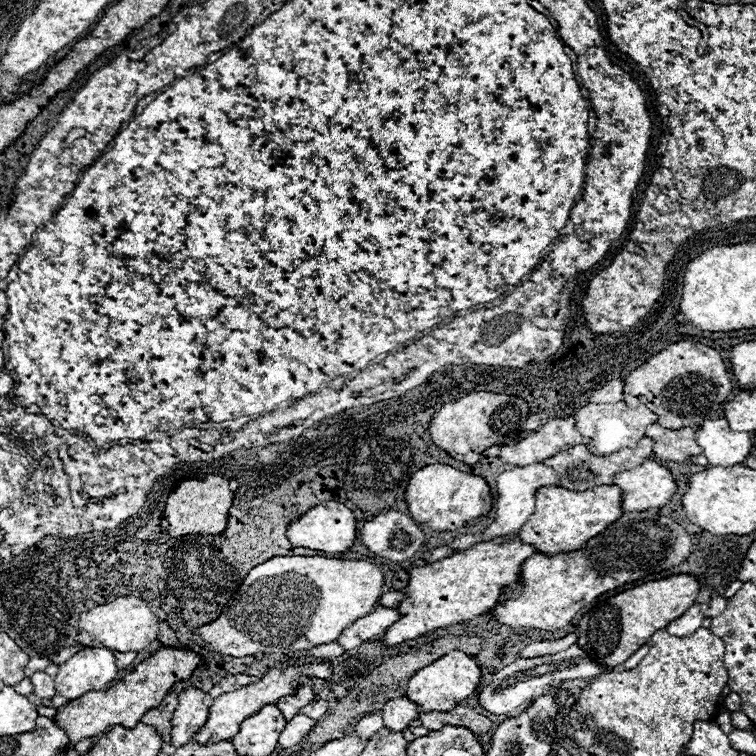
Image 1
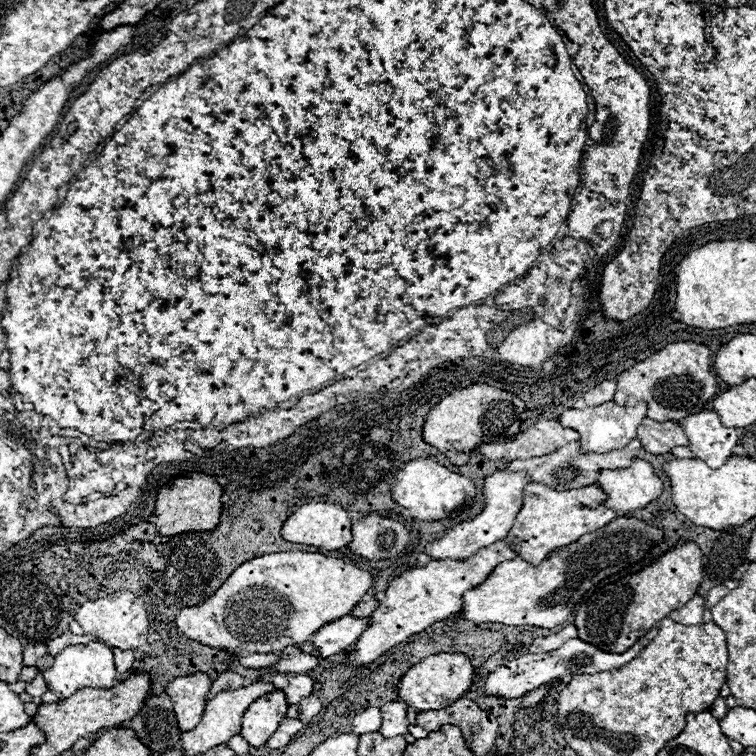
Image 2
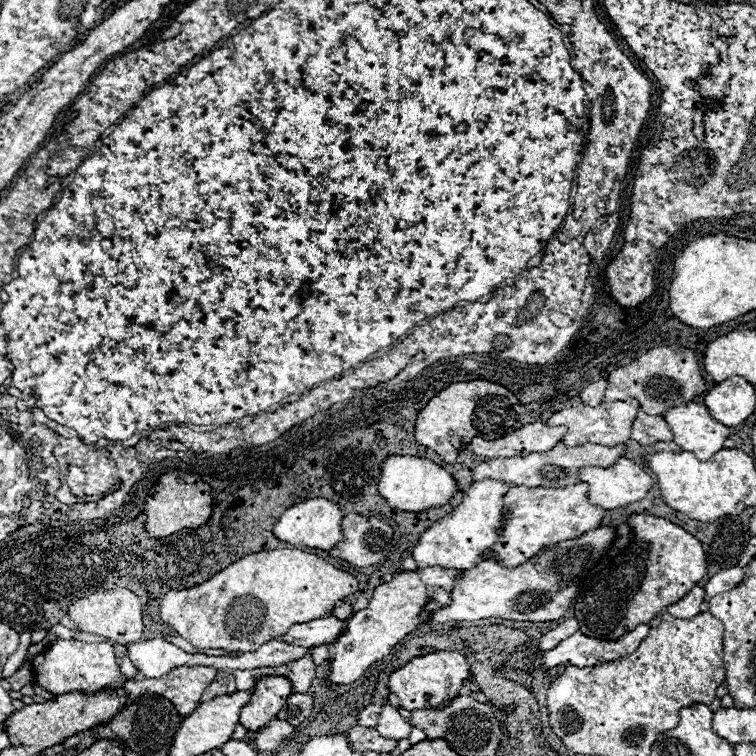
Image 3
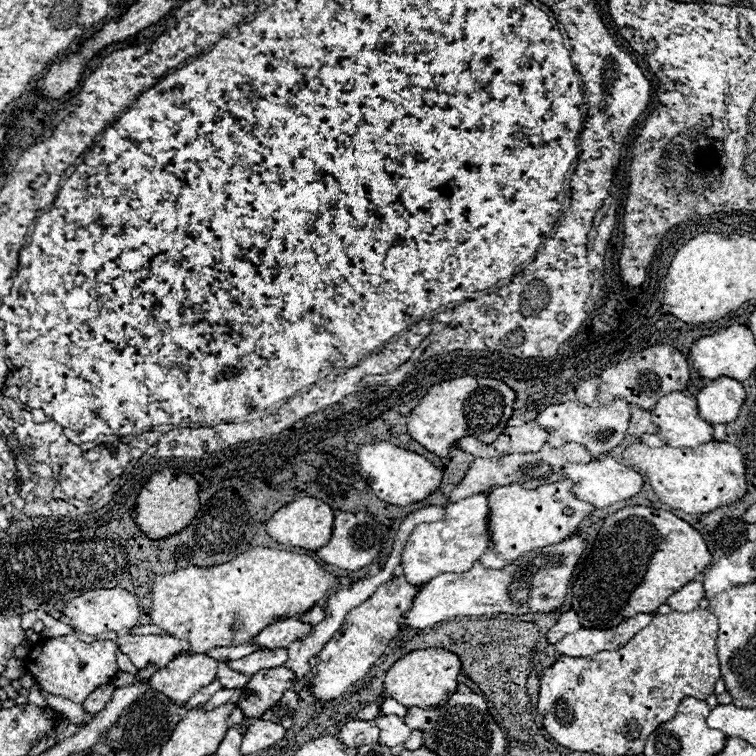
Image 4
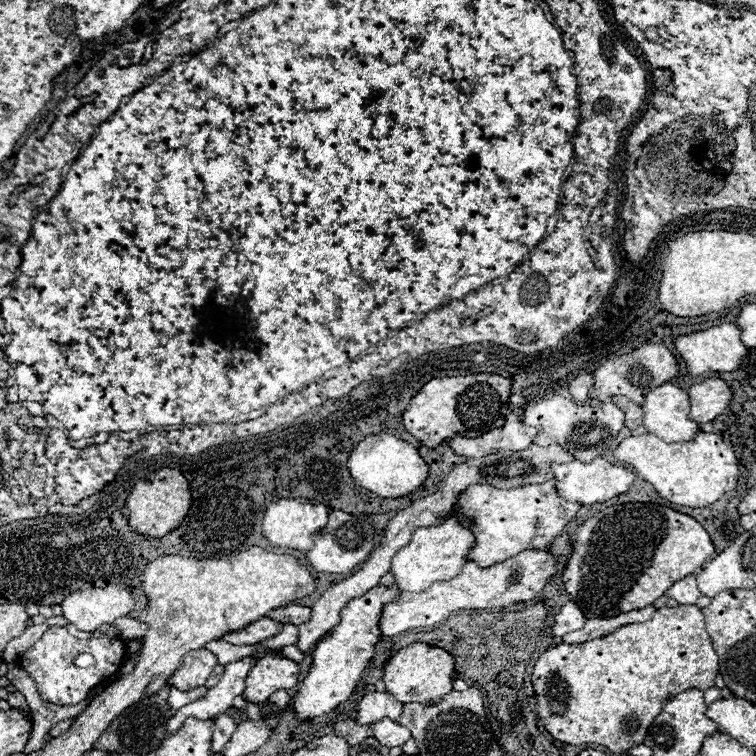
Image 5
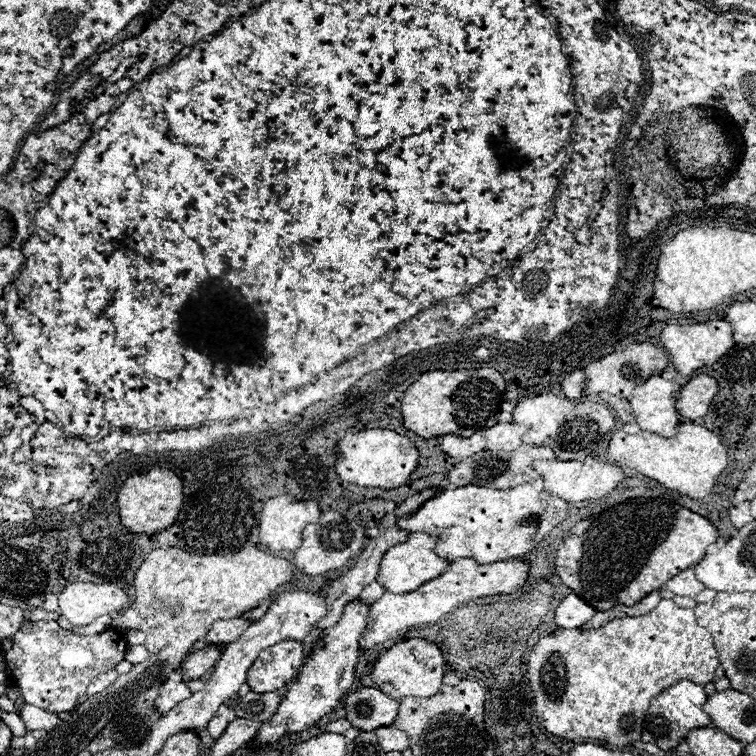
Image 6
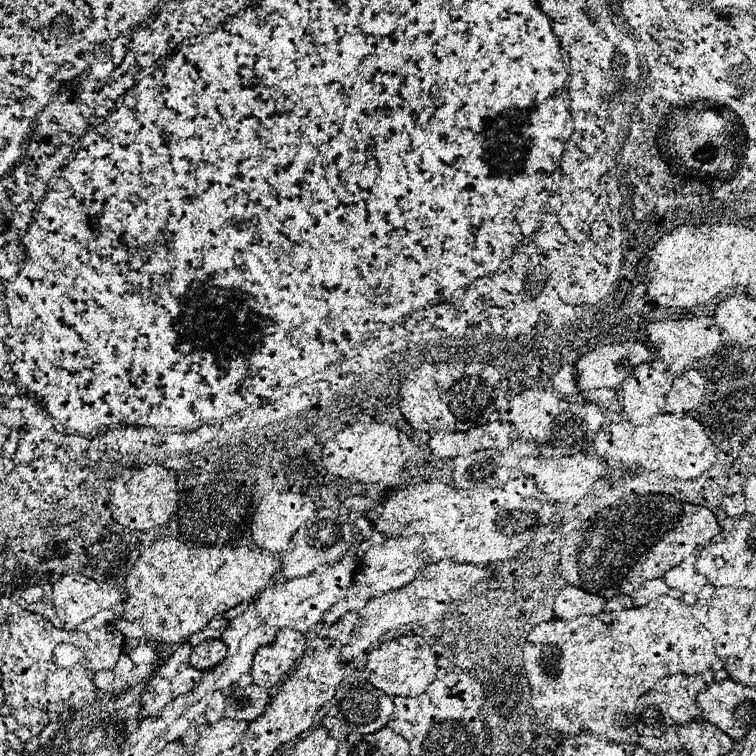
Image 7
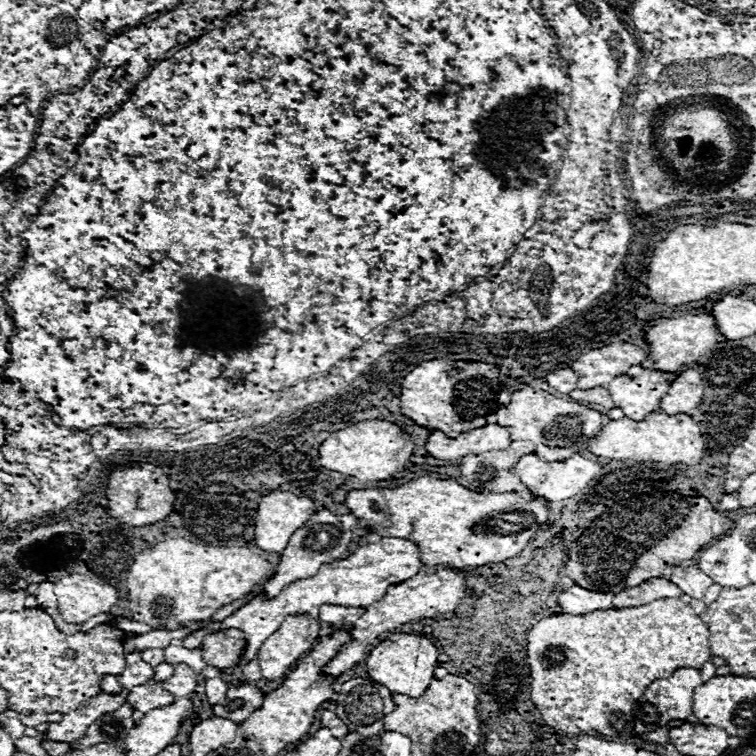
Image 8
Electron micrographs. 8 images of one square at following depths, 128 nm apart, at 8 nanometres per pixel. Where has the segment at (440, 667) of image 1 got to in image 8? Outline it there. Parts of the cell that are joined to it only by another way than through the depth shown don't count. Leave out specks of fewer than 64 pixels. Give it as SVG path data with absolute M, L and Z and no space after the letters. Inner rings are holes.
M390 634L386 640L382 640L378 646L370 650L370 656L366 658L366 672L382 686L386 686L394 694L406 694L406 696L418 696L422 694L430 680L434 678L434 668L438 666L438 650L436 646L416 634Z

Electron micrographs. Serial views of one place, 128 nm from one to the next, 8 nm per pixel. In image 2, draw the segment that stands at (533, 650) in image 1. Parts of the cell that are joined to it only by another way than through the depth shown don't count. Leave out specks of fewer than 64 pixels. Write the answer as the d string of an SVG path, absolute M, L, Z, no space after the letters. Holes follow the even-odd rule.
M568 624L564 630L556 632L556 634L550 634L550 636L544 636L544 638L538 638L536 642L532 642L530 652L550 652L550 650L556 650L556 648L560 648L564 642L568 642L574 636L578 636L578 630L576 630L574 624Z

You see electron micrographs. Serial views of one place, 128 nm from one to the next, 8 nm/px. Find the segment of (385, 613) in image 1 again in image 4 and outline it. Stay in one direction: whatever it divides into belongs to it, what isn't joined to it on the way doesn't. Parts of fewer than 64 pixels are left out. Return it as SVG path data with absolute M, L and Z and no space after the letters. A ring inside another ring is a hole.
M288 618L288 620L280 620L266 626L250 642L258 642L258 646L270 646L270 648L290 646L294 640L304 638L310 632L310 628L312 628L310 624L302 624L296 618Z

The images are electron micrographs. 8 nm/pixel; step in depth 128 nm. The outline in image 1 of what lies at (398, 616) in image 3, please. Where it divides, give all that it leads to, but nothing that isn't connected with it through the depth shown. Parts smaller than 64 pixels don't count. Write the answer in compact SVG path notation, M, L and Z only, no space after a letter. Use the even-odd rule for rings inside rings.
M506 534L490 542L476 544L464 552L456 552L428 566L412 568L408 586L402 590L406 598L398 606L402 618L394 622L394 626L388 626L380 642L386 646L396 646L430 630L446 628L486 614L490 608L502 602L500 588L516 582L522 562L532 554L536 554L534 546L522 544L516 534Z

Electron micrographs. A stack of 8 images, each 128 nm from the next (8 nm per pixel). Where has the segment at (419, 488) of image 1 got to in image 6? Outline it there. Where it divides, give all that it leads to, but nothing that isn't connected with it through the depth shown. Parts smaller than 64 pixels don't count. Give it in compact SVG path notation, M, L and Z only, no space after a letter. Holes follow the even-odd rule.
M362 430L356 434L346 434L342 438L334 452L338 454L338 462L334 466L336 474L350 484L366 486L366 488L396 488L404 484L410 478L410 472L418 464L418 450L416 446L402 434L396 434L392 430Z

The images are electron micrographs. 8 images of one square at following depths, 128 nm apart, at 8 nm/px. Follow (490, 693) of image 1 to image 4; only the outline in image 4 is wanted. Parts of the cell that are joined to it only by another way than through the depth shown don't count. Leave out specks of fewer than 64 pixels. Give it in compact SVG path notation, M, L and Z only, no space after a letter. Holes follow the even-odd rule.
M636 614L634 618L628 618L620 626L614 626L610 630L590 630L580 628L574 634L566 634L556 644L556 650L566 656L592 656L600 650L616 650L620 644L626 644L638 630L648 626L652 620L652 614Z

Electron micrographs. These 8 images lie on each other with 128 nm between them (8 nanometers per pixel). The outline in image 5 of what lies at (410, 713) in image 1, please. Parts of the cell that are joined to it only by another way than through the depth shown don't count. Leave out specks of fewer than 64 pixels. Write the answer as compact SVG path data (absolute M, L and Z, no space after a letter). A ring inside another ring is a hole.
M384 718L380 722L376 722L372 726L372 736L382 744L382 746L388 746L388 748L396 748L396 746L404 746L406 740L410 740L410 730L400 726L398 722L390 720L390 718Z

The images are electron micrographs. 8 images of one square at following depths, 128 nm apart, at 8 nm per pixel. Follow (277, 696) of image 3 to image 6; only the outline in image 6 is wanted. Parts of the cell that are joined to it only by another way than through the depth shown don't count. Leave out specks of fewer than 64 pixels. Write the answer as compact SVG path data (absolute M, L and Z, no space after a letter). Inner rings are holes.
M282 640L258 654L248 670L248 686L252 692L264 694L280 690L286 682L298 676L302 666L302 642Z

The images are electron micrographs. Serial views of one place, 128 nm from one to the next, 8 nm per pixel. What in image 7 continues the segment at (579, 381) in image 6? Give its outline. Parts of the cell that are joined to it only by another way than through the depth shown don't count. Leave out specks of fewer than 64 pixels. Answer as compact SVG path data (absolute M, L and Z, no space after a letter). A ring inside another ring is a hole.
M566 366L566 368L558 370L552 378L552 384L554 384L558 394L564 394L564 396L576 394L578 392L578 388L576 388L576 368Z

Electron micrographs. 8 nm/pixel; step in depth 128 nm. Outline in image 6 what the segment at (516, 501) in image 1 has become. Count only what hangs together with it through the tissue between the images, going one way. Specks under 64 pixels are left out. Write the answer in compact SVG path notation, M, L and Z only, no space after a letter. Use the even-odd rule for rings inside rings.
M414 532L414 534L410 534L410 538L406 542L392 546L384 554L376 582L380 582L386 588L386 592L394 592L394 594L412 592L418 586L422 586L424 582L442 574L446 566L448 566L448 562L434 554L434 538L428 536L428 534L422 534L422 532Z

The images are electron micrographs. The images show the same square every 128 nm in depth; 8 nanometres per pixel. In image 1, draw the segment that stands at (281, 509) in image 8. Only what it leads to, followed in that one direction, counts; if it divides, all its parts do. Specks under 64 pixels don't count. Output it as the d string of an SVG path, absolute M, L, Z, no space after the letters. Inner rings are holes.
M342 502L318 504L310 508L306 514L302 514L296 522L292 522L286 530L286 536L294 546L340 554L340 552L346 552L356 542L356 518L352 510L348 510Z

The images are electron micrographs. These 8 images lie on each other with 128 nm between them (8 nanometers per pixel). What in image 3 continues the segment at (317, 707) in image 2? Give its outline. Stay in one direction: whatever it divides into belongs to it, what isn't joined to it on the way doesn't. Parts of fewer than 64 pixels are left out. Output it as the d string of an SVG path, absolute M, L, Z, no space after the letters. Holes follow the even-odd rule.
M292 692L286 706L278 712L278 720L286 720L290 722L292 726L300 726L308 716L310 716L310 710L312 710L312 704L314 700L308 696L308 694L296 694Z

